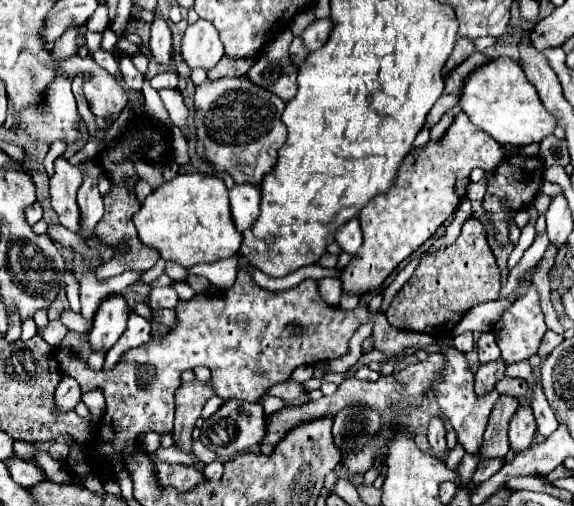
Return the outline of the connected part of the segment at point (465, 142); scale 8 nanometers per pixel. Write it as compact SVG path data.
M465 112L455 116L453 124L439 140L429 140L423 148L413 148L409 158L405 158L405 166L401 166L401 178L397 178L397 186L393 186L389 194L373 198L373 202L369 202L359 214L365 240L341 274L343 290L363 294L381 288L383 280L425 240L429 240L455 212L471 184L471 170L495 170L501 162L501 144L497 146L489 134L469 124L469 116Z

